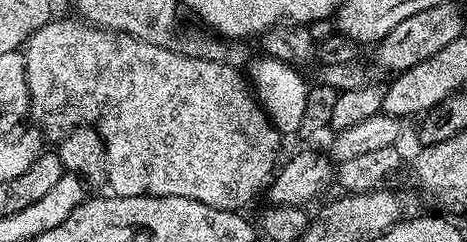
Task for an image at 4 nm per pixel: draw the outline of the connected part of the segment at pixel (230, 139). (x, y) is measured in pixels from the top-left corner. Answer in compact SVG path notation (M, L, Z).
M53 18L41 30L37 30L27 40L25 59L27 62L27 85L31 90L30 107L35 107L35 116L51 132L67 134L72 129L93 126L107 148L106 183L111 183L110 191L117 196L164 196L165 198L193 198L213 206L217 210L239 212L243 207L271 184L277 172L279 160L279 140L281 133L271 124L264 108L256 99L248 77L240 69L224 64L221 60L200 60L197 56L182 56L168 48L153 46L141 38L133 38L124 32L110 32L107 28L93 28L78 19L59 20Z

